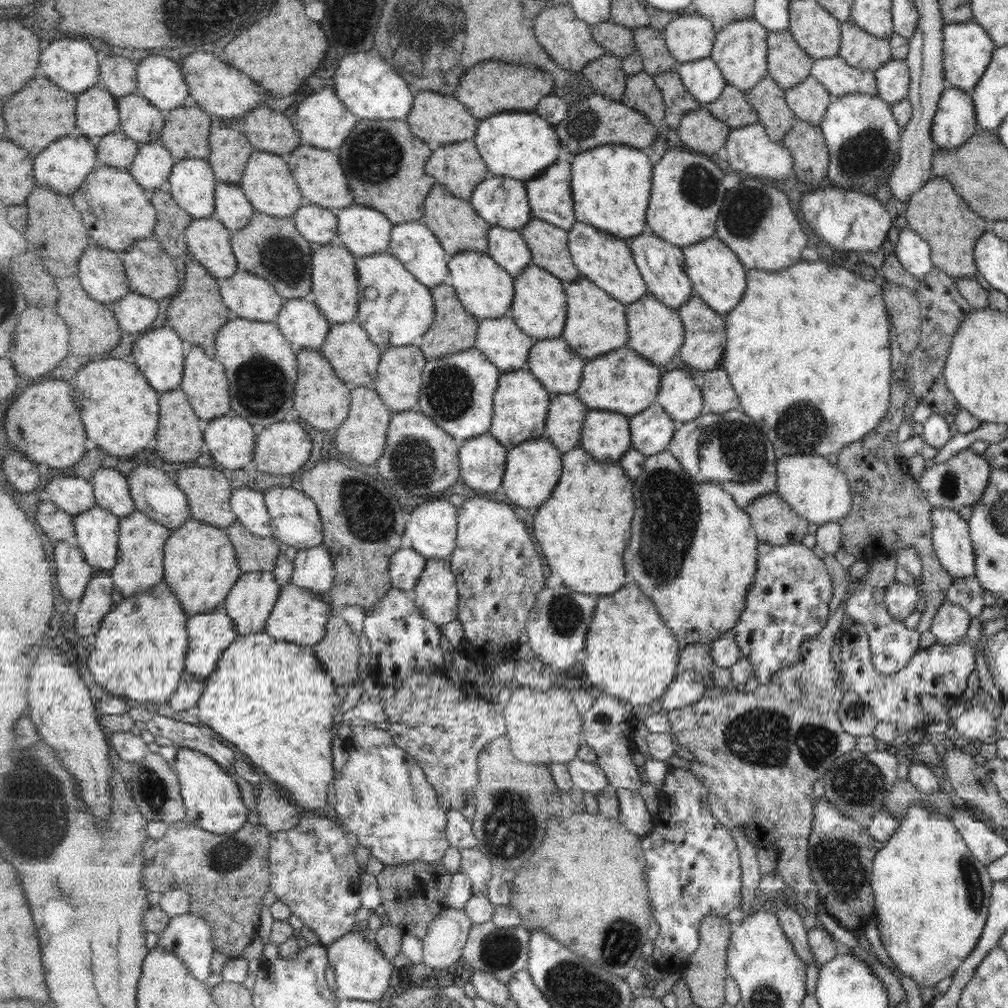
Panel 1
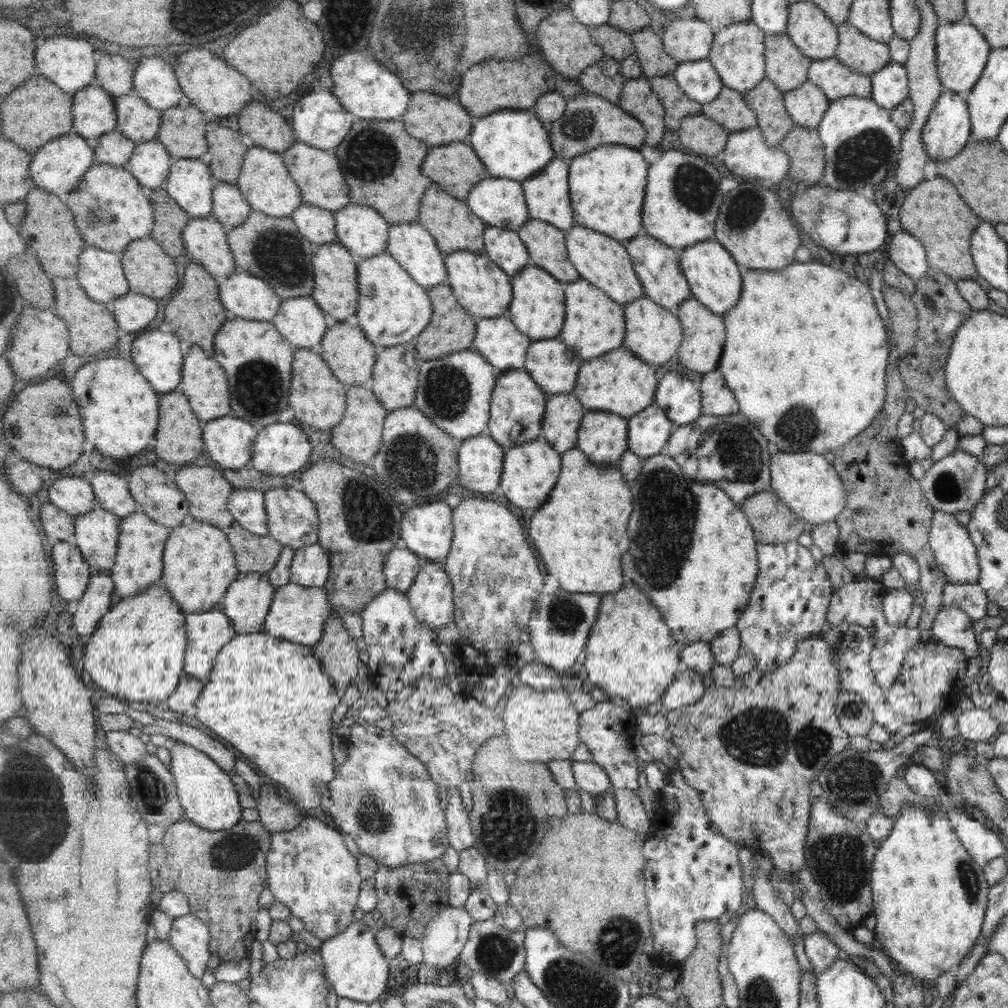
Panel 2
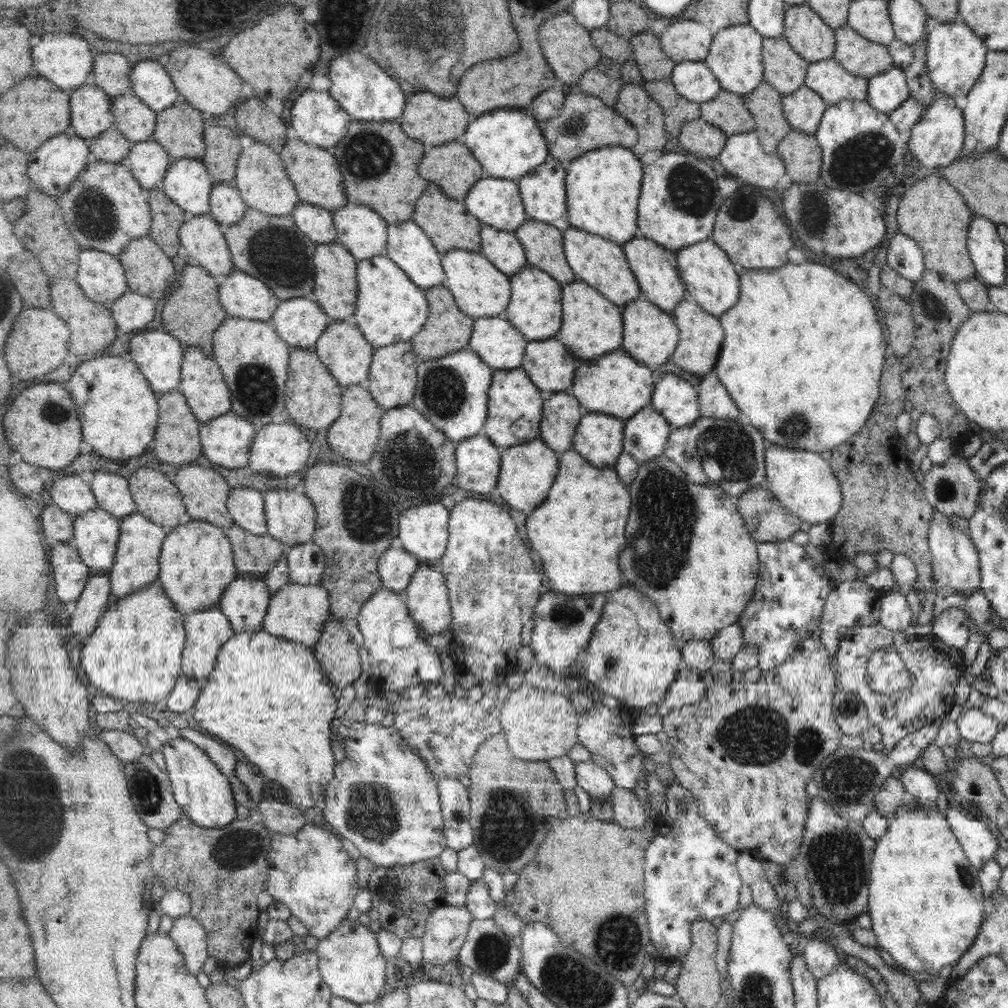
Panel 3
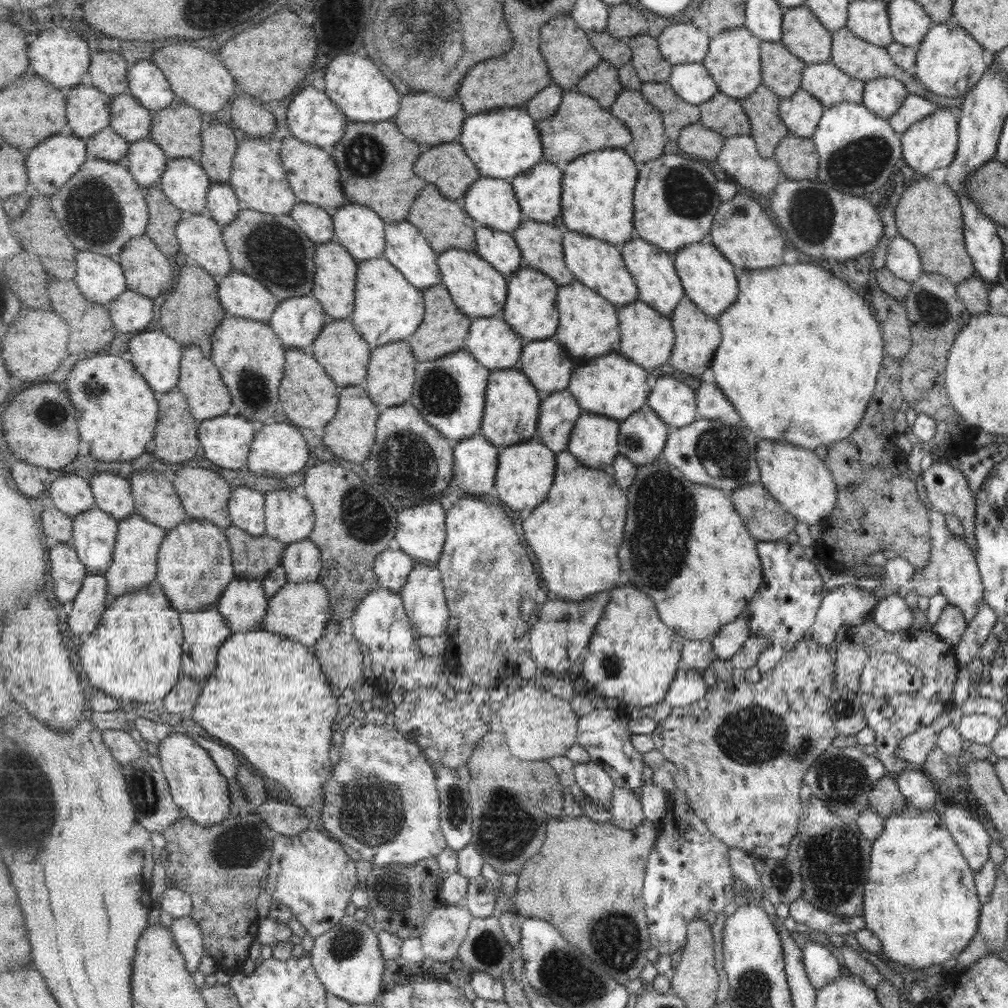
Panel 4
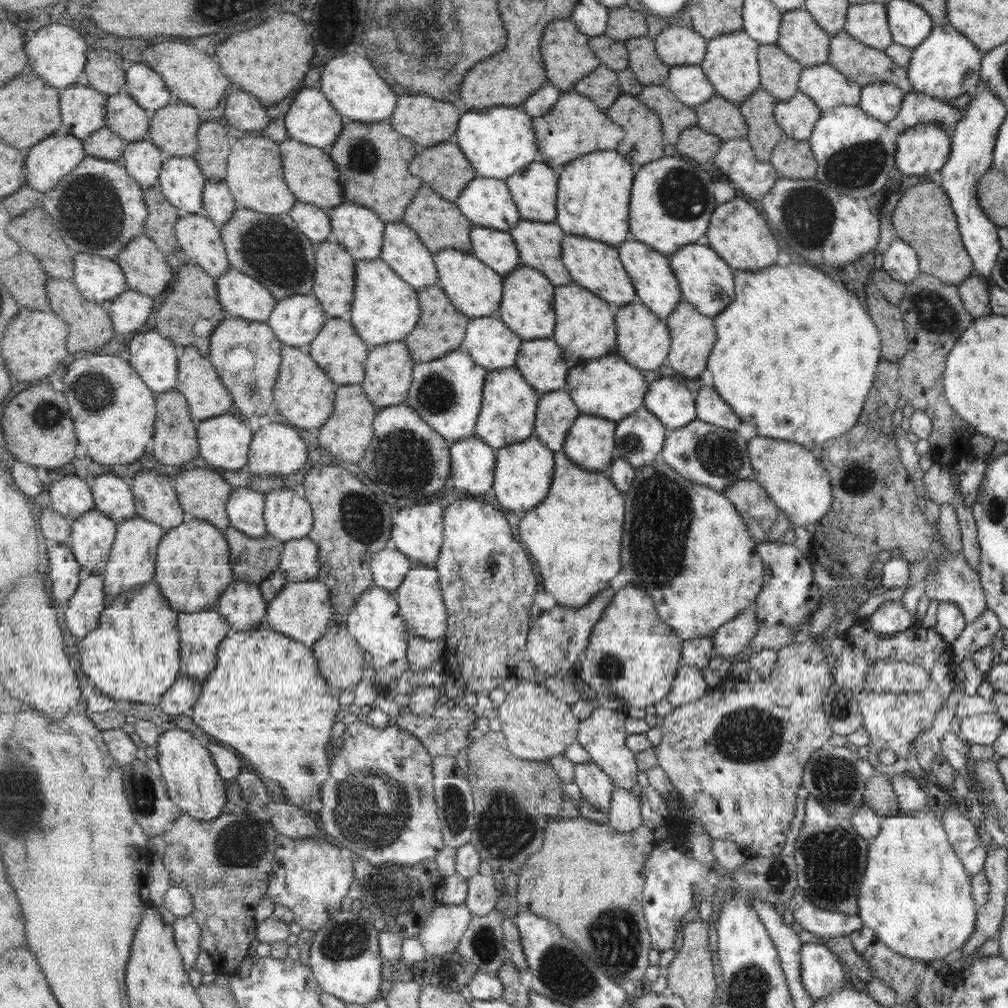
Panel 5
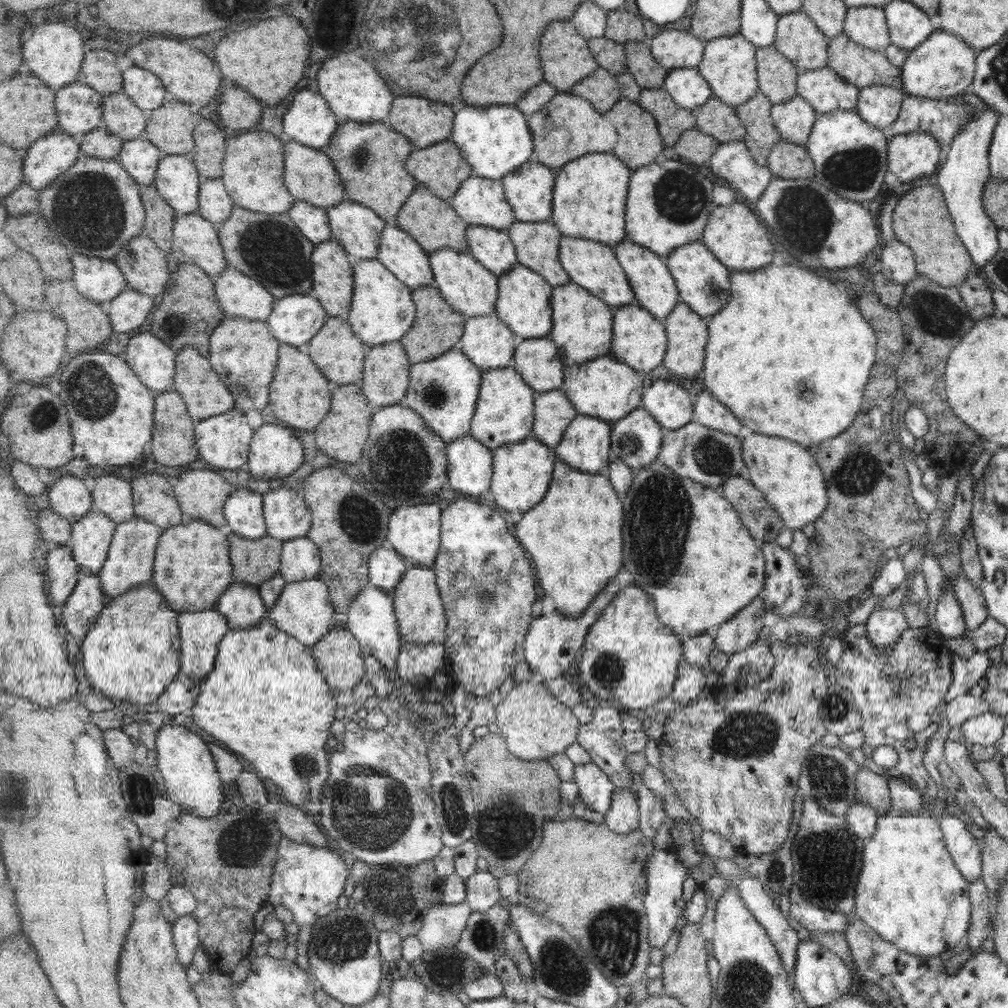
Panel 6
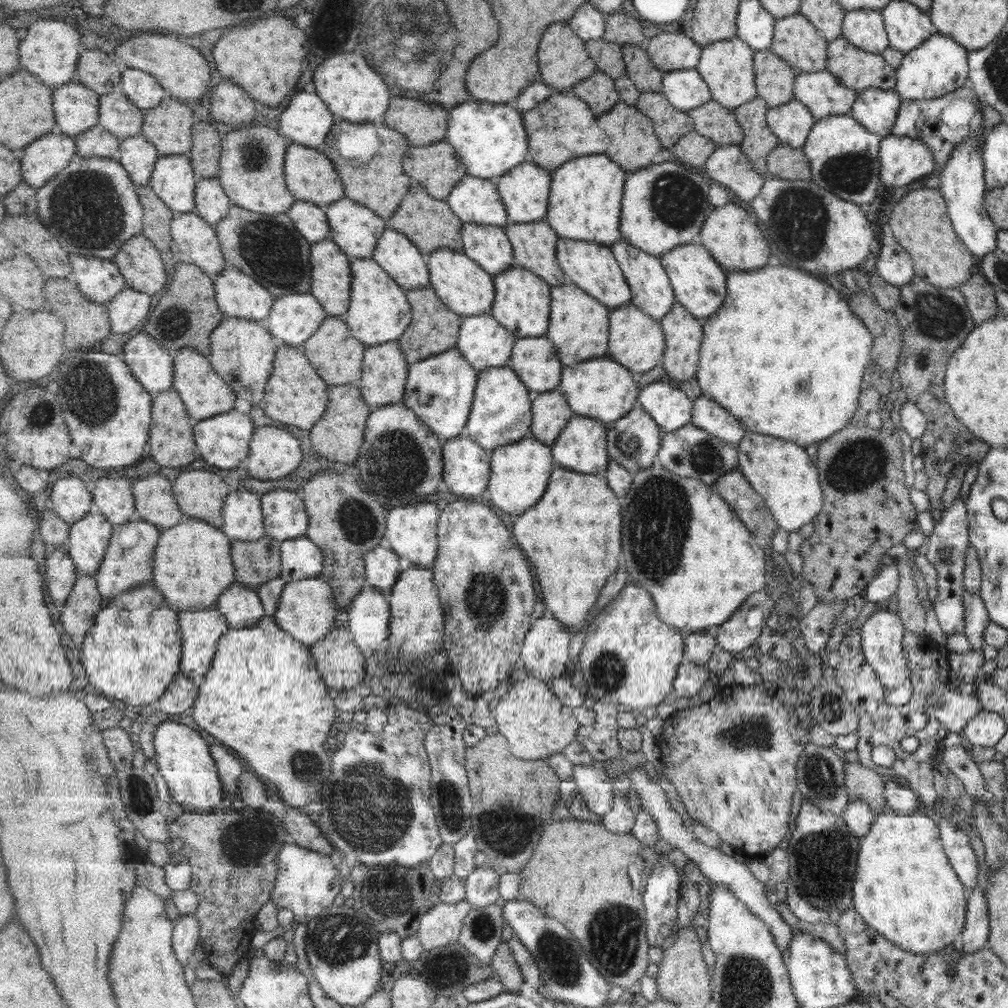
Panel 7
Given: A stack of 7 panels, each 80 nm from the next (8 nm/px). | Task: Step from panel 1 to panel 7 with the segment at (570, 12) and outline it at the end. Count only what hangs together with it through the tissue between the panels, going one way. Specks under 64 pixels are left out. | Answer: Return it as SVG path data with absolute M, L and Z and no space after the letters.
M565 24L549 25L540 40L538 58L542 81L553 87L557 93L571 93L573 88L587 78L593 77L598 71L597 63L591 58L586 41Z

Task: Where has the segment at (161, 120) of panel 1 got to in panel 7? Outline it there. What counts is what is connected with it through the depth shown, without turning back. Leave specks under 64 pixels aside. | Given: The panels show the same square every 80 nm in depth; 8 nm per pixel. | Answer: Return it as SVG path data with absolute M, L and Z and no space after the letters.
M122 91L100 95L100 124L121 140L141 134L144 116L145 110Z

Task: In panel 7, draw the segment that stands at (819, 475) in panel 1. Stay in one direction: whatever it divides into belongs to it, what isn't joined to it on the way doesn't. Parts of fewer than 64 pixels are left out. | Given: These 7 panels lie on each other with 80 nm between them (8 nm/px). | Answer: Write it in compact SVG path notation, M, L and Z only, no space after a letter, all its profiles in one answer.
M750 431L738 448L738 465L743 470L742 474L768 503L769 510L783 530L797 531L819 512L823 495L817 481L817 470L803 448L781 438Z

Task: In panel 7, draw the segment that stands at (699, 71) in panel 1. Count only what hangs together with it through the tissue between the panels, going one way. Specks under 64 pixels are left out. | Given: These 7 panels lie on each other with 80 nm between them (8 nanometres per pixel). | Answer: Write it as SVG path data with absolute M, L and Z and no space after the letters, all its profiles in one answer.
M696 69L666 71L664 94L679 110L690 111L712 100L708 82Z

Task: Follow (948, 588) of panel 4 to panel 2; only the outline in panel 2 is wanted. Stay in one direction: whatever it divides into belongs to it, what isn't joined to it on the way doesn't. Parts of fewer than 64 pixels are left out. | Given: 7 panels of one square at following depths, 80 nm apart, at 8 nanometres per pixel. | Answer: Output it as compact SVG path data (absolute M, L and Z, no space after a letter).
M932 511L930 531L928 532L928 544L931 550L937 570L943 574L946 584L975 584L977 582L979 567L975 546L973 546L965 527L960 526L953 513Z

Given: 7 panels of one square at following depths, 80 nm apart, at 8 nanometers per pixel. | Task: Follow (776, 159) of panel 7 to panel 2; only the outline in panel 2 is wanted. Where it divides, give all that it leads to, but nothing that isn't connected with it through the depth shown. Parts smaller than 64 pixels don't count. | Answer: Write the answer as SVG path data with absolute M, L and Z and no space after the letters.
M794 124L779 148L791 158L788 170L791 178L813 186L813 180L824 174L824 147L816 129Z

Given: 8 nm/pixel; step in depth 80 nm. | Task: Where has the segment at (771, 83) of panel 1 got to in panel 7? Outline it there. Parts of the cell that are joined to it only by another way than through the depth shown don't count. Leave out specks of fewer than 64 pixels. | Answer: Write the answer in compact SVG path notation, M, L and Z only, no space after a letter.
M760 96L739 106L734 112L744 130L744 141L740 147L753 163L754 169L765 178L769 177L768 156L777 148L779 139L768 123L768 102Z

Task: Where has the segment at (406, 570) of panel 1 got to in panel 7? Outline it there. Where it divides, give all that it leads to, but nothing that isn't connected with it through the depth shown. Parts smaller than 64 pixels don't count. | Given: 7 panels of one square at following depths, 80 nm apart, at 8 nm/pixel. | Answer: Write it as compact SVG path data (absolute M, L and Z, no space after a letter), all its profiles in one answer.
M377 546L371 550L365 558L368 584L379 590L391 590L403 572L399 568L399 558L391 548Z

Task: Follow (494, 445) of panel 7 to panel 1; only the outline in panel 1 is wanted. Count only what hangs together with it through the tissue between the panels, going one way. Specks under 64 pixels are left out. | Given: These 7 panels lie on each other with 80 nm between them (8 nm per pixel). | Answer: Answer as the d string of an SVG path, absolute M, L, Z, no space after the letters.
M528 368L502 372L494 398L495 418L490 434L508 449L532 439L546 437L553 394Z

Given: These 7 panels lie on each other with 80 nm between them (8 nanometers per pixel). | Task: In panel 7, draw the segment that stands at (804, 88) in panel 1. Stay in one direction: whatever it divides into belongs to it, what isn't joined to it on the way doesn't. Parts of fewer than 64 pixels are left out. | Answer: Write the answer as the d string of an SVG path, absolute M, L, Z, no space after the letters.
M793 98L787 104L770 108L768 123L777 135L779 144L799 148L807 140L815 119L807 106Z

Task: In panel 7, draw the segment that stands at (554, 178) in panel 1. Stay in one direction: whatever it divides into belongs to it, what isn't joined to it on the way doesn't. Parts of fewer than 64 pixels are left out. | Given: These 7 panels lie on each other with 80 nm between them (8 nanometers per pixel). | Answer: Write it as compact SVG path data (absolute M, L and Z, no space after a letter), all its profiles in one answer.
M528 159L507 174L496 178L495 181L502 201L508 210L509 223L529 223L544 221L547 218L549 199L552 193L551 170L547 170Z

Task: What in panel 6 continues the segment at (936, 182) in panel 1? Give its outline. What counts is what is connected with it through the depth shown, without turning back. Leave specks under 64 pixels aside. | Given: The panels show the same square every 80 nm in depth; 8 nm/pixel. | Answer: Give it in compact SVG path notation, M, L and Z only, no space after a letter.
M936 185L911 187L906 191L893 208L893 238L911 249L917 275L923 275L929 280L943 287L956 287L961 284L969 274L974 273L975 266L955 234L953 223L947 211L942 192Z

